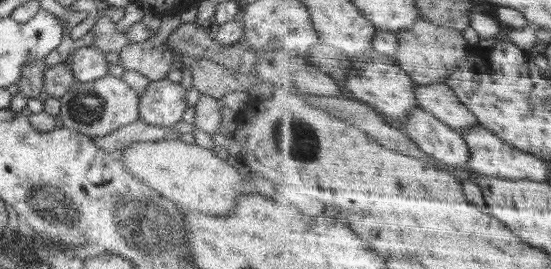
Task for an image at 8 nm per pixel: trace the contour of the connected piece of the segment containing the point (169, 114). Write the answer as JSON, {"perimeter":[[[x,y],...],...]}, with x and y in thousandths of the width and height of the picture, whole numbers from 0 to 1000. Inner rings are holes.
{"perimeter":[[[303,290],[289,301],[272,301],[263,346],[252,357],[252,442],[283,468],[298,476],[316,468],[330,446],[339,394],[339,331],[327,309],[314,305]]]}

